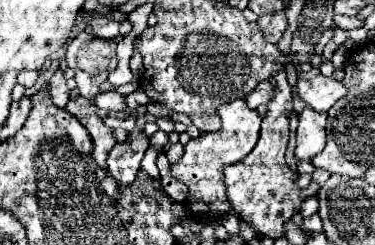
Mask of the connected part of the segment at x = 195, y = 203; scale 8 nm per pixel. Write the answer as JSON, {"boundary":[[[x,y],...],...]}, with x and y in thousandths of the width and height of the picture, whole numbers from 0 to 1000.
{"boundary":[[[651,400],[592,424],[581,465],[592,490],[592,522],[512,563],[491,596],[485,645],[469,669],[453,669],[459,718],[501,759],[501,800],[496,800],[501,865],[517,890],[539,882],[544,906],[576,906],[581,890],[613,865],[613,824],[603,824],[603,759],[592,743],[592,694],[624,661],[645,661],[645,645],[656,645],[667,612],[683,596],[693,539],[693,465],[683,449],[667,449]]]}

